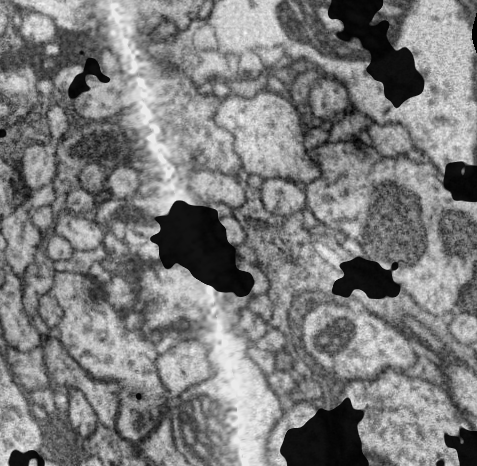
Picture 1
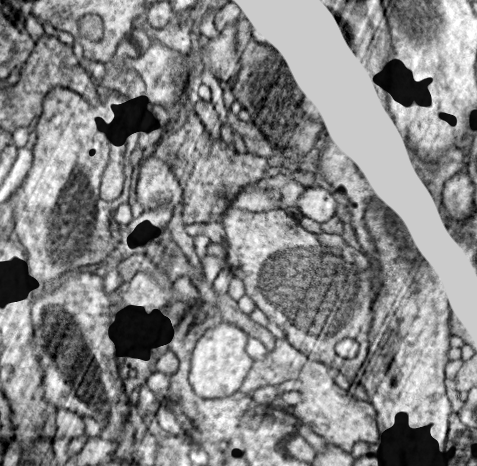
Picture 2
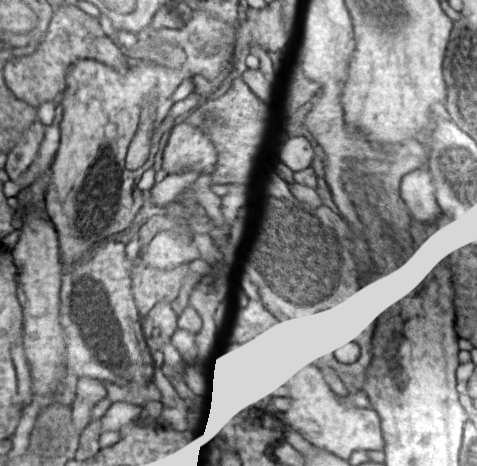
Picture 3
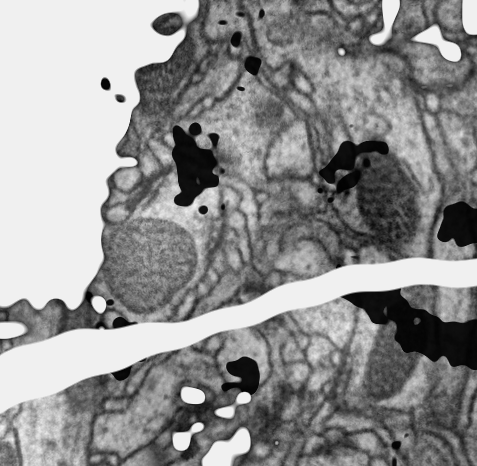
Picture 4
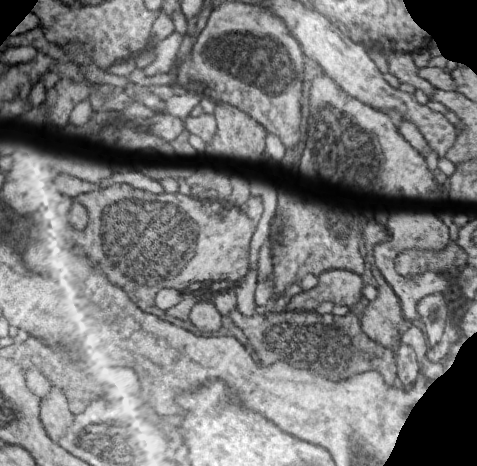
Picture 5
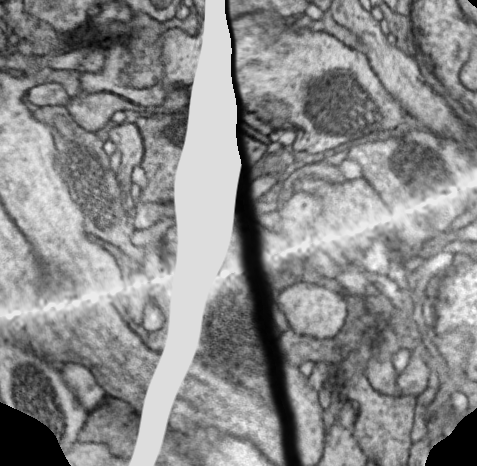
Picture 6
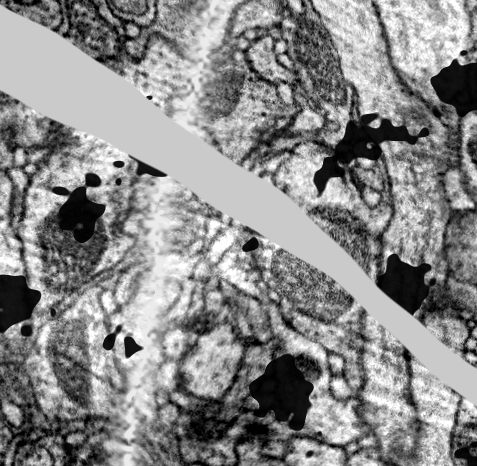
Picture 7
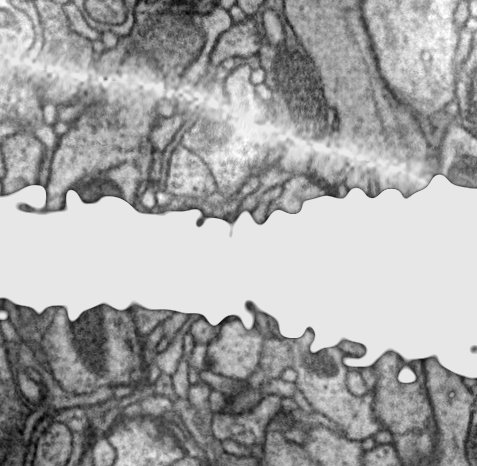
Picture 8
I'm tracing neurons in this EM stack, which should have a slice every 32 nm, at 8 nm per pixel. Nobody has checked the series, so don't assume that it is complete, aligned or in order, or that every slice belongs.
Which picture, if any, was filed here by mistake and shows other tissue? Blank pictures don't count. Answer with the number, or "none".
1

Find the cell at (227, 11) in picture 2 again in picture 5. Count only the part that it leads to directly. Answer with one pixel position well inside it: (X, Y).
(407, 364)

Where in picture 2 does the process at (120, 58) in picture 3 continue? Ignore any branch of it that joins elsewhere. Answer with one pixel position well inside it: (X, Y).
(52, 65)

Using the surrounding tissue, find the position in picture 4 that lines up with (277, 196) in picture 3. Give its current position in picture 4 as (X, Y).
(144, 218)

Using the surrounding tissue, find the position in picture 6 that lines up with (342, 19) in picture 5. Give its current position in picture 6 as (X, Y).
(440, 79)

